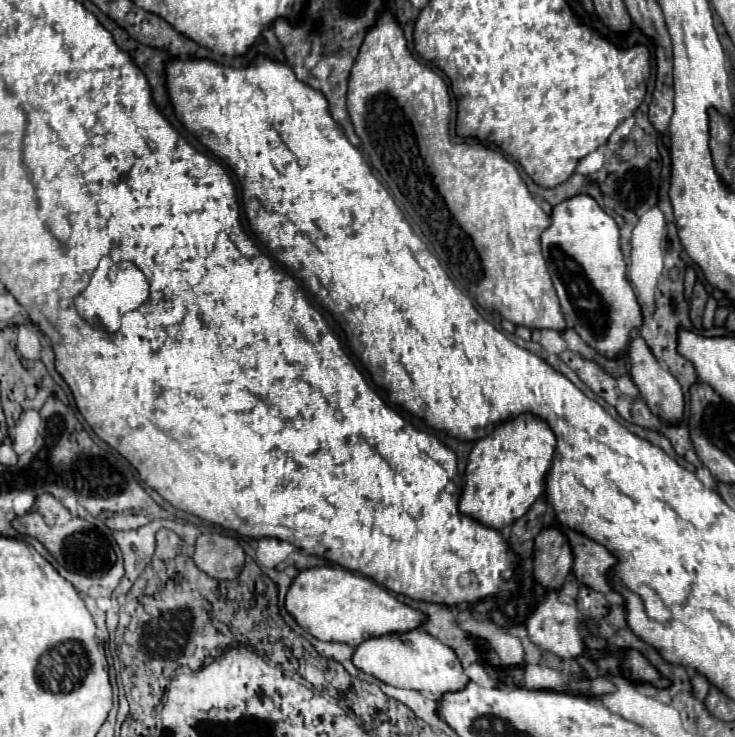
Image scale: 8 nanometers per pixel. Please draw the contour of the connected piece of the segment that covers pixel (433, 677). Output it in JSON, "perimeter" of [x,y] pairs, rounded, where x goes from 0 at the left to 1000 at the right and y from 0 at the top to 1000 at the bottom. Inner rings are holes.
{"perimeter":[[[563,852],[558,858],[531,858],[514,866],[501,866],[484,877],[479,898],[484,906],[514,920],[522,928],[558,934],[569,939],[585,939],[593,947],[599,947],[604,939],[629,936],[637,925],[637,917],[631,915],[618,882],[604,877],[599,868],[593,868],[574,852]]]}

